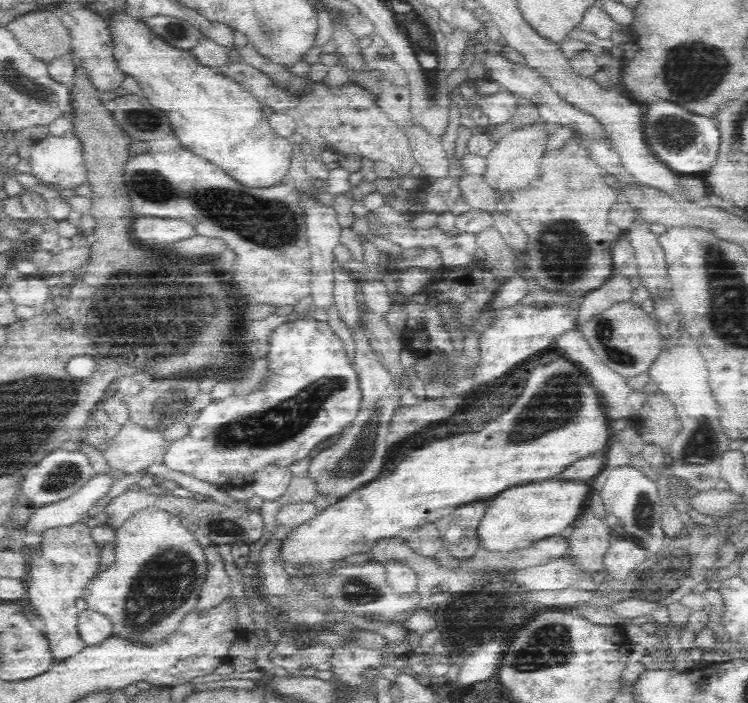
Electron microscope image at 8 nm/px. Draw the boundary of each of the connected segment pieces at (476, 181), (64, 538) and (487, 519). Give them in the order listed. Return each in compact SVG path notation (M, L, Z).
M462 175L459 178L459 187L461 197L472 210L488 212L492 217L494 217L494 214L498 214L496 191L484 185L482 176Z
M80 524L60 526L44 532L42 554L26 550L30 555L31 574L26 582L28 596L44 621L43 635L56 664L63 664L86 648L77 631L75 600L90 578L100 574L98 548L91 537L90 528Z
M548 479L530 481L503 490L492 498L486 515L476 526L477 551L508 554L532 546L542 538L561 534L562 530L574 524L583 505L589 499L590 496L586 496L586 492L591 492L592 488L588 486L592 484Z

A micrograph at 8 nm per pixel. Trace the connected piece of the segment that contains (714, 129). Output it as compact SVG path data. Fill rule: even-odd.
M663 101L645 108L644 133L654 156L680 174L705 174L711 170L717 162L720 144L718 125L712 117L689 114L677 105Z

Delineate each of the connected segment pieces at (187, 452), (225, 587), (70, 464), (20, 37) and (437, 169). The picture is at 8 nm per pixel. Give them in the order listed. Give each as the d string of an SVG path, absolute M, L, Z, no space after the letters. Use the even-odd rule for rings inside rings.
M309 314L301 315L300 318L294 318L294 320L287 320L283 324L280 324L277 328L267 336L268 341L268 353L266 356L266 376L260 384L256 384L248 394L232 394L226 398L218 398L217 400L211 400L209 405L198 412L198 418L191 422L189 425L189 431L186 436L175 441L171 441L165 453L161 464L166 469L172 470L174 473L188 474L190 477L197 478L198 480L218 485L223 489L228 489L235 486L242 486L251 484L254 480L255 474L262 470L265 466L276 465L289 467L295 465L296 462L304 460L309 457L316 446L320 446L322 442L326 440L332 440L336 438L336 434L342 434L344 430L348 430L354 422L354 418L358 416L360 406L363 401L363 394L360 388L359 374L356 372L355 363L350 360L348 352L344 347L344 342L336 335L336 332L332 330L330 324L326 321L318 322Z
M214 547L208 548L205 554L208 559L208 573L198 597L198 608L195 608L198 614L215 610L222 602L226 602L226 598L232 598L231 581L224 569L223 559Z
M66 449L58 450L48 454L40 464L36 464L26 476L21 480L22 484L19 490L22 490L22 496L34 504L36 508L42 506L49 506L62 499L68 498L74 494L83 484L92 478L95 471L92 469L88 457L84 456L82 452L68 452Z
M58 12L24 13L8 22L6 30L20 46L46 63L73 52L70 30L61 22Z
M416 122L414 130L410 133L412 136L409 142L413 159L424 167L425 179L436 182L449 178L455 159L448 158L448 152L442 147L441 141L428 136Z

